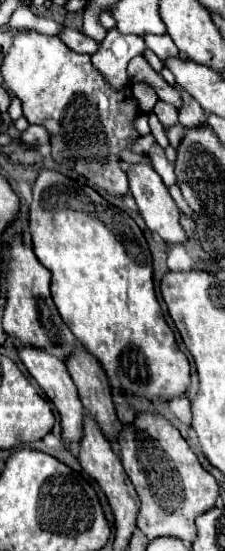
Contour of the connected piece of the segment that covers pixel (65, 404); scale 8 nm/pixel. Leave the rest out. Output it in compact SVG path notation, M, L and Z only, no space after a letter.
M22 348L20 350L20 358L24 362L24 366L28 368L30 376L40 384L40 388L44 390L44 394L50 398L50 402L56 406L56 410L60 412L60 426L62 426L62 440L64 446L70 448L74 444L80 442L82 438L82 422L84 422L84 406L78 398L76 386L66 370L66 364L50 354L44 354L40 348Z

